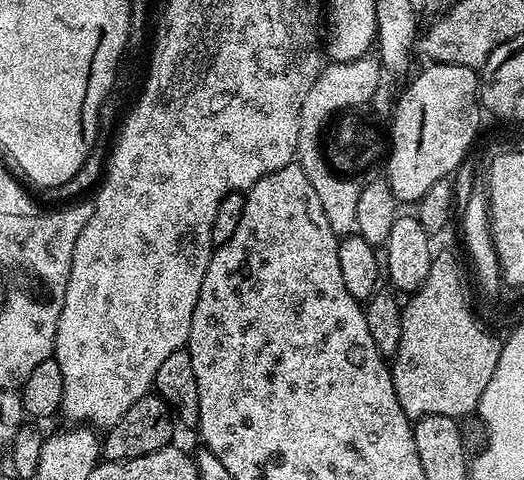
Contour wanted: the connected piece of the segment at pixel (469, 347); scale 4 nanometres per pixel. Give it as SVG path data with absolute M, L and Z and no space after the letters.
M438 250L433 256L433 264L425 283L404 300L401 309L401 336L397 349L391 356L395 397L399 397L399 405L411 421L428 415L461 421L464 420L464 415L473 415L478 410L483 391L490 384L499 362L501 343L491 332L485 331L484 325L473 313L475 314L471 306L471 295L469 291L465 292L465 279L461 276L461 267L457 264L456 257L449 251Z

